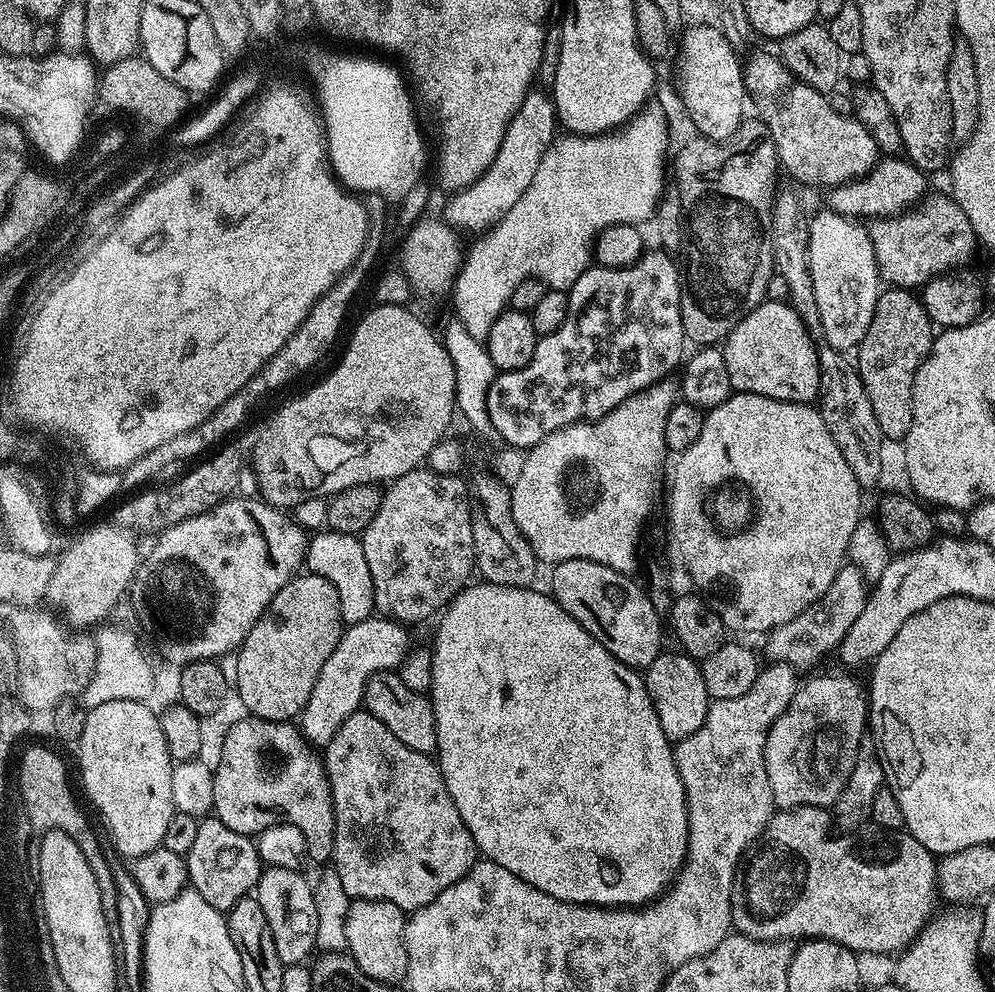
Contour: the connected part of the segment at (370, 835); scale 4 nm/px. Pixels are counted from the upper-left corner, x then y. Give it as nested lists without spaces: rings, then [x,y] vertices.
[[[367,710],[356,711],[341,724],[341,728],[334,734],[327,747],[323,749],[322,759],[324,769],[328,774],[328,781],[332,787],[332,805],[336,815],[336,833],[334,834],[335,846],[332,847],[332,860],[338,878],[342,878],[342,890],[346,890],[349,898],[358,900],[389,900],[394,906],[404,909],[411,914],[416,909],[434,902],[442,890],[454,886],[463,876],[467,876],[473,864],[478,859],[478,849],[466,822],[462,822],[462,814],[458,814],[458,806],[454,806],[454,798],[450,798],[450,790],[446,790],[444,776],[440,773],[439,763],[429,753],[410,750],[406,742],[398,742],[390,730],[372,712]]]

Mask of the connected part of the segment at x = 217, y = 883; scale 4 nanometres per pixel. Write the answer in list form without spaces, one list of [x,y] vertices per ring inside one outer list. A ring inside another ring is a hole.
[[[215,814],[199,821],[198,835],[194,837],[194,846],[190,846],[186,863],[191,891],[202,894],[210,906],[225,914],[234,906],[234,902],[255,889],[262,871],[255,839],[238,834],[238,830],[230,830],[230,826],[226,826],[226,822],[219,820]]]

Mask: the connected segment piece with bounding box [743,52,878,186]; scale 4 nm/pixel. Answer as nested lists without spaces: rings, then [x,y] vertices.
[[[756,52],[749,60],[743,61],[744,66],[744,91],[756,103],[760,111],[759,119],[766,125],[767,135],[776,147],[776,153],[780,156],[780,167],[786,173],[789,172],[795,183],[800,184],[846,184],[850,180],[858,180],[865,176],[878,159],[876,142],[870,134],[870,130],[856,119],[855,115],[843,116],[837,114],[834,106],[830,106],[828,96],[823,92],[806,86],[806,82],[797,80],[791,70],[784,65],[779,55],[768,52]]]

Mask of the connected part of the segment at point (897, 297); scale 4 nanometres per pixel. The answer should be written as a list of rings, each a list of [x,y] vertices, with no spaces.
[[[885,287],[877,298],[869,329],[854,352],[854,363],[860,370],[862,386],[866,386],[883,439],[885,436],[900,442],[910,430],[912,383],[920,363],[931,350],[933,339],[934,325],[926,314],[923,299],[907,288]]]

